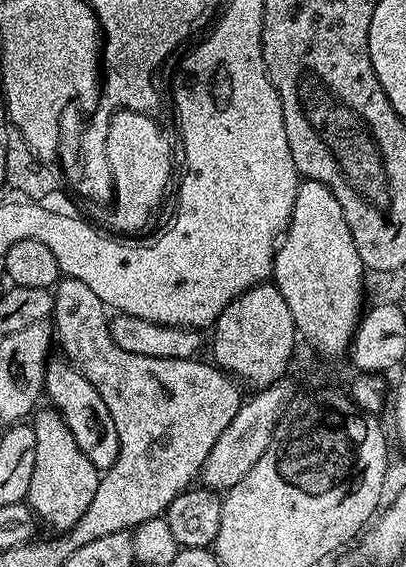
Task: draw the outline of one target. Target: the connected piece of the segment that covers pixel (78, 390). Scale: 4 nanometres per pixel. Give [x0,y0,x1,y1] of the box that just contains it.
[44,358,118,473]

